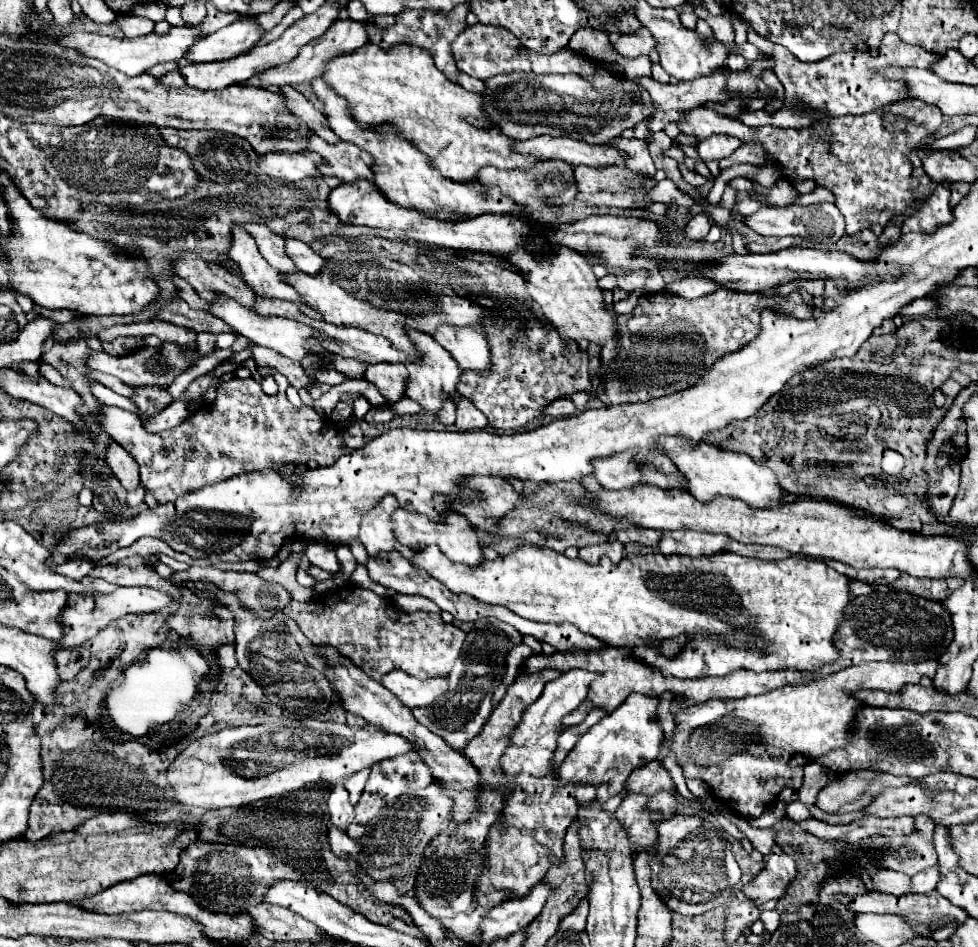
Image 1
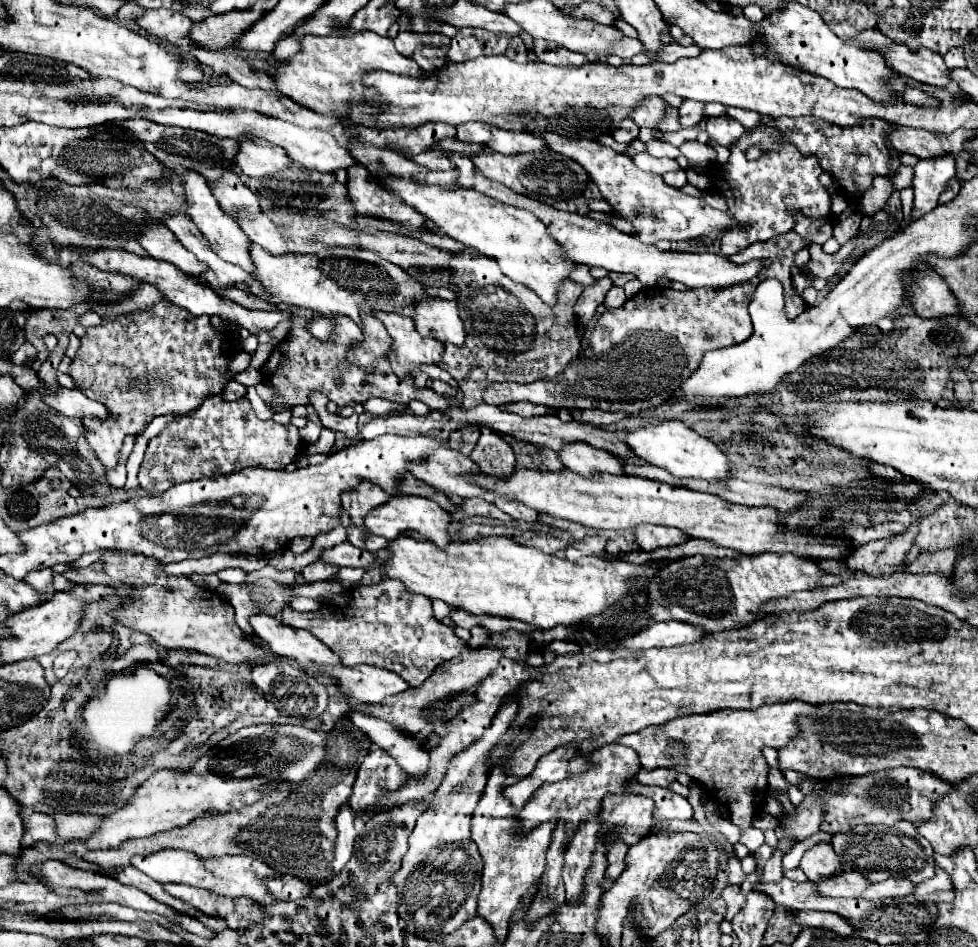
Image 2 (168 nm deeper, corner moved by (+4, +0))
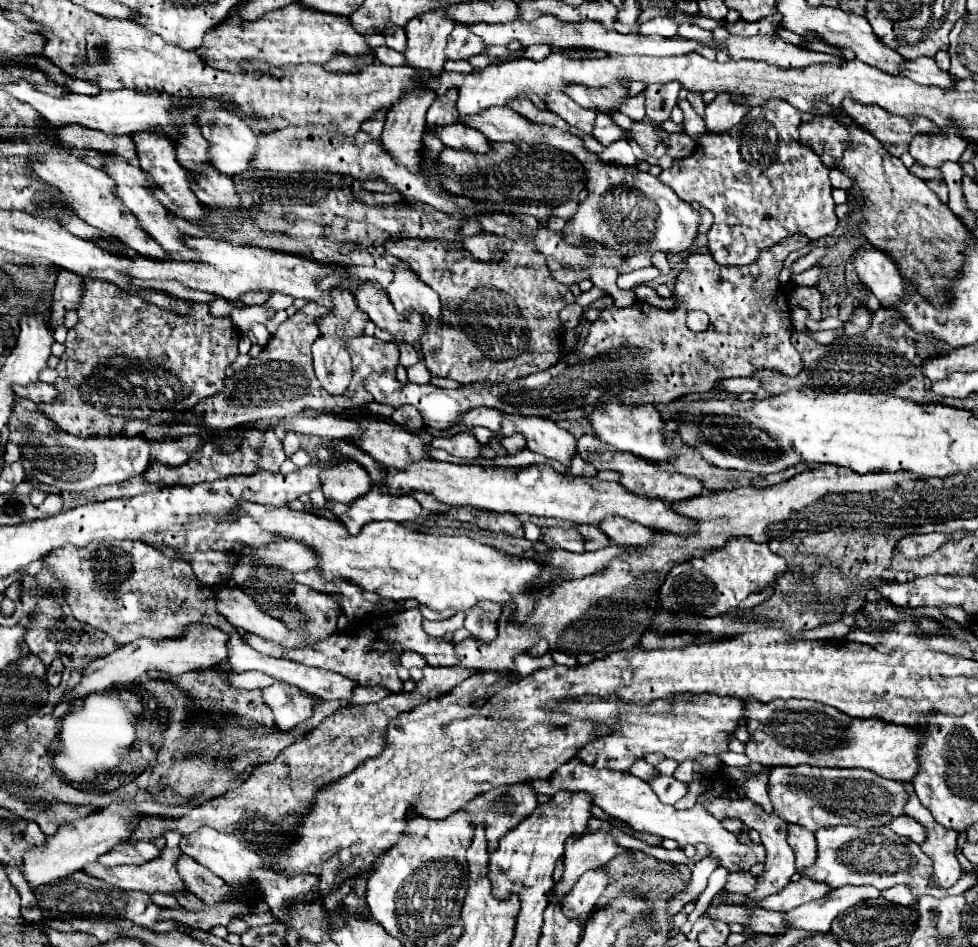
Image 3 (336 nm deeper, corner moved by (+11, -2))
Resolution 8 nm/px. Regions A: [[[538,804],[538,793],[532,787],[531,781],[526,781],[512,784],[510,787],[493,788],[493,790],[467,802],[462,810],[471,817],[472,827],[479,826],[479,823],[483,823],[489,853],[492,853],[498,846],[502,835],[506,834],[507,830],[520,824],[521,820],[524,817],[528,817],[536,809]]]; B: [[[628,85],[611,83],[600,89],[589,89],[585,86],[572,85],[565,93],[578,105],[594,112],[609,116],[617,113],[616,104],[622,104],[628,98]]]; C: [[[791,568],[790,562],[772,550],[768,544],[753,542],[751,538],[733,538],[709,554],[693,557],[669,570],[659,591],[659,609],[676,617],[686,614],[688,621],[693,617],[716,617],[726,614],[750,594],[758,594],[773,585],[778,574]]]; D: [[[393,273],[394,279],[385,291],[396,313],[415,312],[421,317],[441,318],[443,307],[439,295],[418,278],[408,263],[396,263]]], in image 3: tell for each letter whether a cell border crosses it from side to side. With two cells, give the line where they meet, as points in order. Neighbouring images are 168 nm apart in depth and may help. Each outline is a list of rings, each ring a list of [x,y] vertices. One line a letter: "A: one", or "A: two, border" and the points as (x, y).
A: one
B: one
C: one
D: one

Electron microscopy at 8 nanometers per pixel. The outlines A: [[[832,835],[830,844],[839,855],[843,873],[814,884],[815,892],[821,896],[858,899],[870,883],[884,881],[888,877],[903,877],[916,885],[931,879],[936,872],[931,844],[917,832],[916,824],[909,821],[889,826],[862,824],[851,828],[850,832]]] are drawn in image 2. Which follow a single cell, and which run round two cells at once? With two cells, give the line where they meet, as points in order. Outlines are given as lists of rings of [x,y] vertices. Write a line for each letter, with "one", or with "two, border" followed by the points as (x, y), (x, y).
A: two, border (843, 871), (849, 868), (860, 871), (870, 882)

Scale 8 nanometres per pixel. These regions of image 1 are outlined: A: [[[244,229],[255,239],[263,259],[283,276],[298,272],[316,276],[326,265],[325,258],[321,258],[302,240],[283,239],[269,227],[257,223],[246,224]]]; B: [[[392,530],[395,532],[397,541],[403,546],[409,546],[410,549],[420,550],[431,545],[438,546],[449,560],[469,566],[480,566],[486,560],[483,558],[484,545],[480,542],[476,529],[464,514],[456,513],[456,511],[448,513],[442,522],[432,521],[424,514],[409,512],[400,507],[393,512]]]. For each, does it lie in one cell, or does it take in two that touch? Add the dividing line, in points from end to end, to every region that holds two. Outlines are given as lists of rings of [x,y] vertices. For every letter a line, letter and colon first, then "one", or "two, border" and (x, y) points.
A: two, border (286, 239), (285, 251), (300, 271)
B: one

